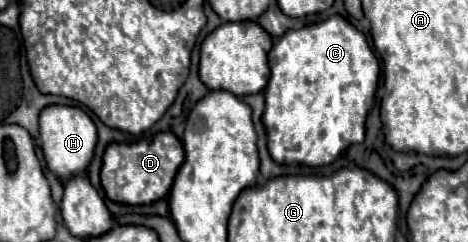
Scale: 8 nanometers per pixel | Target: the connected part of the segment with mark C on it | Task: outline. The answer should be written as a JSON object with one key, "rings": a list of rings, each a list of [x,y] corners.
{"rings":[[[332,16],[320,24],[288,30],[284,36],[274,40],[268,62],[272,74],[264,90],[266,110],[262,120],[268,132],[270,156],[276,162],[326,166],[348,146],[364,140],[364,122],[374,104],[380,64],[364,34],[356,30],[348,20],[342,16]]]}

